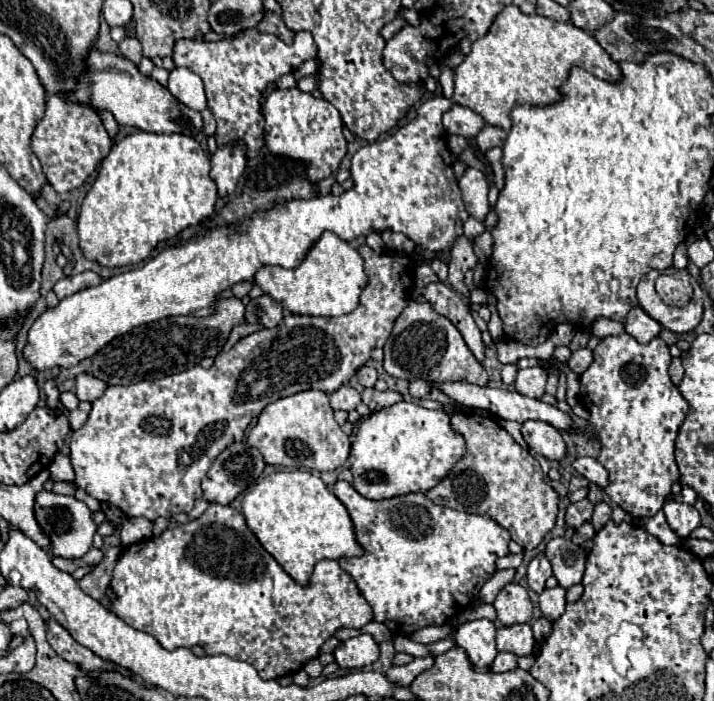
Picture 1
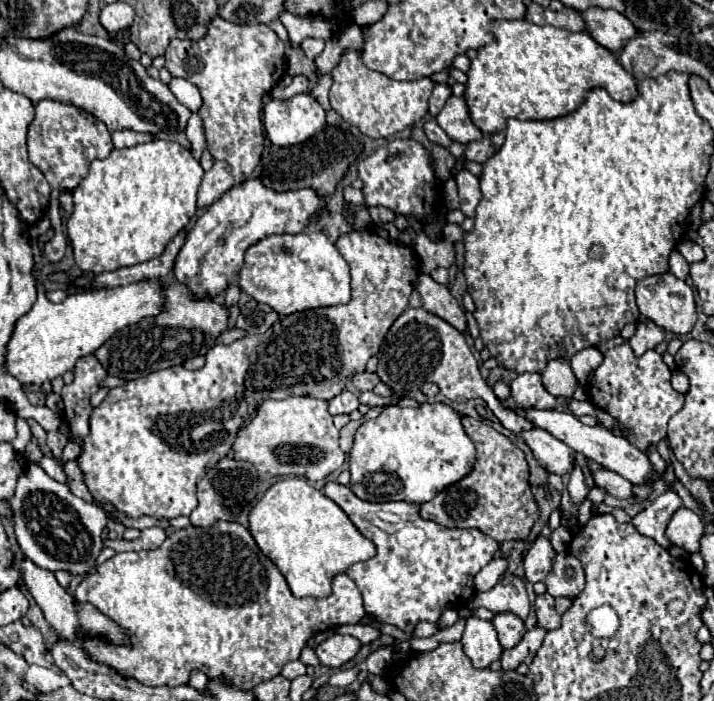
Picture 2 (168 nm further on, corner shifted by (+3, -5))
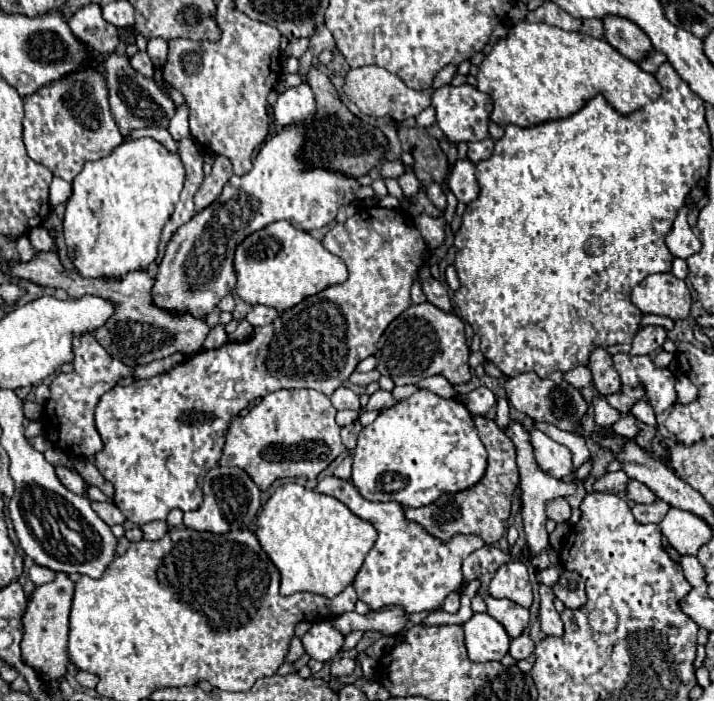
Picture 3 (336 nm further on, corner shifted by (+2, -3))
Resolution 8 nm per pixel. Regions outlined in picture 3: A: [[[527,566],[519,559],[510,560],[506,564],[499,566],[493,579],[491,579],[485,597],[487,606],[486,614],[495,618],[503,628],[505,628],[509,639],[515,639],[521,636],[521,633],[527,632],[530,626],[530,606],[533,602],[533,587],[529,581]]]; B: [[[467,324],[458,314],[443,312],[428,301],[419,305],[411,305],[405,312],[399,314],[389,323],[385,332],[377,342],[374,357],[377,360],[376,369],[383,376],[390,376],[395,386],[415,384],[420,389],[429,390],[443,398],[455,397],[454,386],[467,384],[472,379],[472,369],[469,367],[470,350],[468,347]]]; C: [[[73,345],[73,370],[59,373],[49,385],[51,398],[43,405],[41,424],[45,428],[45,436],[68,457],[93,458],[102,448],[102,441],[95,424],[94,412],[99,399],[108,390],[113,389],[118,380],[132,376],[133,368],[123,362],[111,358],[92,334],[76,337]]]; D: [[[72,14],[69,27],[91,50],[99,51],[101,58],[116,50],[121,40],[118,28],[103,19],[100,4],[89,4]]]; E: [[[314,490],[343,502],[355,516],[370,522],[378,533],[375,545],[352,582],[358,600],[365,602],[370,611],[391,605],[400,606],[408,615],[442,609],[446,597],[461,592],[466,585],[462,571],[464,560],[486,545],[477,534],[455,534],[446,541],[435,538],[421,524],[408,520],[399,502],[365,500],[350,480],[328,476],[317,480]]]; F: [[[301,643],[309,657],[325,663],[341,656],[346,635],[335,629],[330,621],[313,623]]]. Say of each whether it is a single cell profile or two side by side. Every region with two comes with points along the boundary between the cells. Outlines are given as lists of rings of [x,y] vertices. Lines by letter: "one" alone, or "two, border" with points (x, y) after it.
A: two, border (486, 595), (495, 598), (511, 599), (528, 609)
B: two, border (415, 384), (425, 377), (440, 374), (453, 386)
C: one
D: one
E: one
F: one

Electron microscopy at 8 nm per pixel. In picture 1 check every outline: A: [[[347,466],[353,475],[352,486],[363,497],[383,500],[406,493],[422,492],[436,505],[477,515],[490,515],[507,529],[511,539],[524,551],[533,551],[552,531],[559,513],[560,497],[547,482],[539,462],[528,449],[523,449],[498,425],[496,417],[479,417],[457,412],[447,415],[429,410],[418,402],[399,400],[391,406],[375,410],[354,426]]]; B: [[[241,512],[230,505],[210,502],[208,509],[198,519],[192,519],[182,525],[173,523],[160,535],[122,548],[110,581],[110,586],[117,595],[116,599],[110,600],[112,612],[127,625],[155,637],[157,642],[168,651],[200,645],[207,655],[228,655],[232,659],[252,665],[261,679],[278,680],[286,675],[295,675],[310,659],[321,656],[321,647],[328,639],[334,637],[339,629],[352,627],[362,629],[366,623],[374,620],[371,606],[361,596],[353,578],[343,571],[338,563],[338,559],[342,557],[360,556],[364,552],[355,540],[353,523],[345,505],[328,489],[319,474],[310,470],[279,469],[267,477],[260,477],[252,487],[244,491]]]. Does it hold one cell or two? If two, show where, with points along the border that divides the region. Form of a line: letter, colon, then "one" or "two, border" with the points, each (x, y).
A: two, border (450, 415), (450, 426), (462, 437), (465, 449), (447, 474), (425, 493)
B: two, border (242, 513), (258, 542), (300, 584), (306, 583), (312, 568), (322, 558), (337, 560)

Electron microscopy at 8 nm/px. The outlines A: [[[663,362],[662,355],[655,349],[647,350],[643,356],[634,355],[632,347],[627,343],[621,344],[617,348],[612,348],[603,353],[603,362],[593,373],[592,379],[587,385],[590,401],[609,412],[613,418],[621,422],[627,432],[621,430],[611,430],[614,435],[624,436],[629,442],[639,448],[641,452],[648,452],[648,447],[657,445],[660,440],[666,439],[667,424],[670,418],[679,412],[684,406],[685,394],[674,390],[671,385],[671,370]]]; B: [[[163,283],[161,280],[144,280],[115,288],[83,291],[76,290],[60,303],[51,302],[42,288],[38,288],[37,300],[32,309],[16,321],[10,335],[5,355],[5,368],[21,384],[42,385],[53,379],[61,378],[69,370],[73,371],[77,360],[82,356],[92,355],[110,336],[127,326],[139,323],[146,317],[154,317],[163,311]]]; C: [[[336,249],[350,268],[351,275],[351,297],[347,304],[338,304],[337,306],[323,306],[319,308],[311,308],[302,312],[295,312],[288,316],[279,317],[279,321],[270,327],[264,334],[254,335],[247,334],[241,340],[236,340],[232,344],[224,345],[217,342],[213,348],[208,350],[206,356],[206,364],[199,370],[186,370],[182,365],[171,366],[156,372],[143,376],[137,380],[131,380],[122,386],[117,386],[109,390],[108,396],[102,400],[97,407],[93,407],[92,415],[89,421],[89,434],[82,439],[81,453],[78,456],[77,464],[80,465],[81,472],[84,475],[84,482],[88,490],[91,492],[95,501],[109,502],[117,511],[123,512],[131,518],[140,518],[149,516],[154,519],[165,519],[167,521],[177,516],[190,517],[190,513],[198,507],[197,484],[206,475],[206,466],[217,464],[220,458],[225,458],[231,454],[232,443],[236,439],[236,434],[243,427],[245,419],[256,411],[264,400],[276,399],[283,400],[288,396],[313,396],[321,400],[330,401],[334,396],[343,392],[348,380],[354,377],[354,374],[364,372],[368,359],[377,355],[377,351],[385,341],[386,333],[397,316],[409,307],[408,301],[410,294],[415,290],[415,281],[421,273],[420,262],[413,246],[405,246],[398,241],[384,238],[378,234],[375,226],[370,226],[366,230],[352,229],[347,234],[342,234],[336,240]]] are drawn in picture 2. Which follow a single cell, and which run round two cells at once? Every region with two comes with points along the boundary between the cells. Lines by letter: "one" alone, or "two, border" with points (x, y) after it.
A: one
B: one
C: one

